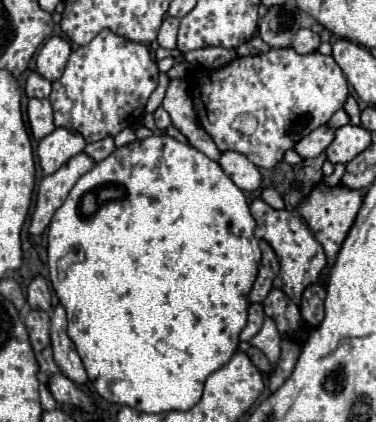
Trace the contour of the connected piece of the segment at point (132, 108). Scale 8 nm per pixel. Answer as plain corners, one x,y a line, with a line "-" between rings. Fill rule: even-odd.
103,29
91,43
73,49
63,77
53,83
49,101
55,111
55,127
79,131
87,143
117,135
141,121
145,103
157,87
157,77
157,63
143,43

